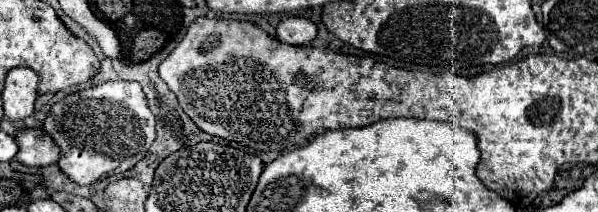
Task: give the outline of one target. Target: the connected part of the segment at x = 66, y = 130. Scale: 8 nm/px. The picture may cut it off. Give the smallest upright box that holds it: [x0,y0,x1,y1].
[45,82,157,186]

